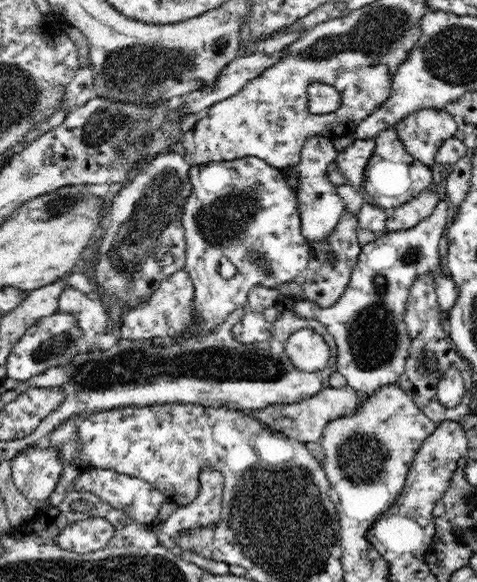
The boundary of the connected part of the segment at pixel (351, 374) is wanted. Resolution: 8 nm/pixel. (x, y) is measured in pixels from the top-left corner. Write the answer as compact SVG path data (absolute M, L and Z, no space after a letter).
M440 201L429 217L419 221L411 229L403 229L399 232L377 235L373 242L361 247L357 265L352 269L347 289L343 296L333 306L321 309L314 302L296 299L293 305L295 316L303 320L317 320L327 328L327 331L335 338L337 343L338 359L337 371L343 374L348 386L360 394L369 394L377 391L385 385L398 383L403 375L406 359L409 357L409 345L393 345L395 323L404 320L404 312L408 303L411 285L419 277L435 278L436 297L438 298L439 309L446 316L455 308L460 297L458 285L452 275L443 275L441 255L439 255L439 239L447 227L447 214L449 207L445 202Z

